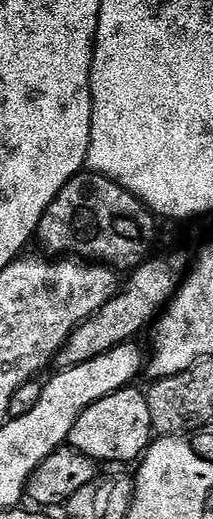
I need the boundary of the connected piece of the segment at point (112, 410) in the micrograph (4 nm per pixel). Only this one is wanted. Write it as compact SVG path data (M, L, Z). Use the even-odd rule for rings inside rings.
M127 388L117 390L84 408L72 424L72 432L68 439L69 445L75 446L84 456L94 462L131 462L137 463L150 447L156 431L152 424L152 412L148 412L148 400L143 391Z

